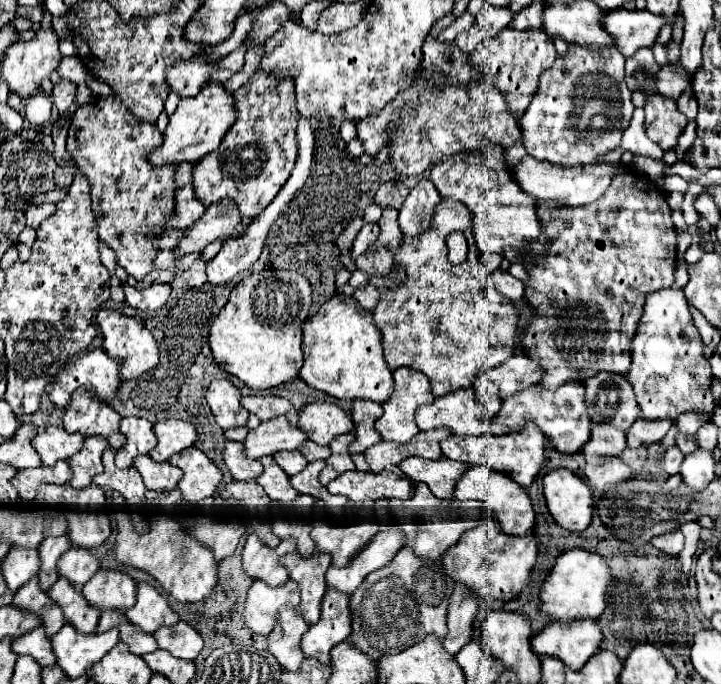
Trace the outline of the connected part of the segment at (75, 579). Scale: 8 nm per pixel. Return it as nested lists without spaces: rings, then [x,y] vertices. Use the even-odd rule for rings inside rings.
[[[68,549],[58,561],[58,577],[64,577],[74,587],[82,587],[98,569],[100,569],[100,563],[88,549]]]

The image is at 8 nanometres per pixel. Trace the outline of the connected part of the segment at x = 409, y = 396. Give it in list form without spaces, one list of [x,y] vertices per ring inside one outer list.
[[[400,367],[394,371],[394,391],[390,399],[382,405],[384,415],[376,421],[374,429],[382,435],[386,441],[396,441],[396,443],[408,443],[416,433],[416,423],[414,423],[414,411],[430,403],[434,399],[430,391],[428,377],[424,373],[410,369],[410,367]]]

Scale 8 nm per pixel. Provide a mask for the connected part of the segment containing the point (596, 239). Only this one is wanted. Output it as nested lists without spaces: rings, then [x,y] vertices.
[[[624,171],[620,175],[616,175],[612,179],[612,185],[608,189],[614,191],[606,191],[600,197],[600,203],[592,203],[592,205],[584,205],[584,207],[570,207],[570,205],[554,205],[552,201],[536,201],[536,213],[540,217],[540,235],[536,237],[536,243],[526,243],[524,247],[518,249],[518,253],[522,255],[522,259],[528,263],[526,271],[528,271],[528,279],[524,281],[524,299],[531,307],[530,322],[524,327],[521,333],[520,345],[524,351],[532,351],[526,353],[530,357],[538,357],[540,367],[544,369],[544,375],[540,379],[540,385],[554,391],[560,385],[568,383],[568,381],[586,381],[588,377],[598,375],[600,371],[608,371],[608,373],[622,373],[626,375],[630,369],[630,341],[636,335],[636,327],[638,321],[642,317],[642,305],[648,293],[670,287],[674,281],[674,273],[676,269],[676,229],[672,225],[672,217],[670,217],[670,207],[666,203],[666,197],[658,191],[658,187],[654,187],[648,179],[642,177],[634,177],[632,173]]]

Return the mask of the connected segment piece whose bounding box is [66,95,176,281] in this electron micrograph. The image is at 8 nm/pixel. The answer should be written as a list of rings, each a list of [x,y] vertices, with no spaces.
[[[94,97],[88,105],[82,105],[72,115],[72,129],[68,131],[68,153],[80,165],[80,171],[88,177],[92,189],[92,211],[98,223],[100,241],[104,241],[114,253],[116,263],[126,269],[128,275],[142,281],[154,265],[152,259],[158,253],[156,239],[164,233],[164,221],[172,215],[172,197],[174,197],[174,171],[172,169],[148,169],[146,155],[162,145],[162,135],[156,125],[138,121],[120,97]]]

